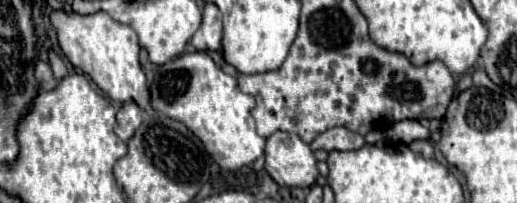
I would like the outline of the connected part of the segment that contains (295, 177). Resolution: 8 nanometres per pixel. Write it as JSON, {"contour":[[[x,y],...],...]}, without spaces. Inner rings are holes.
{"contour":[[[277,131],[265,145],[265,171],[281,187],[311,187],[319,177],[317,161],[299,135]]]}

